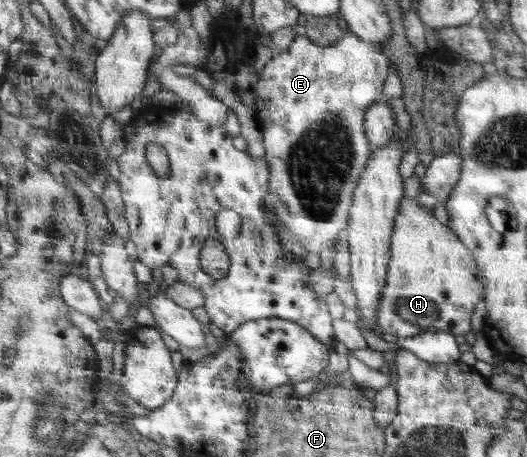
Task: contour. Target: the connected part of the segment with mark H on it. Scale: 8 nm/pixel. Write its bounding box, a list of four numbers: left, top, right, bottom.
[378,199,486,338]

